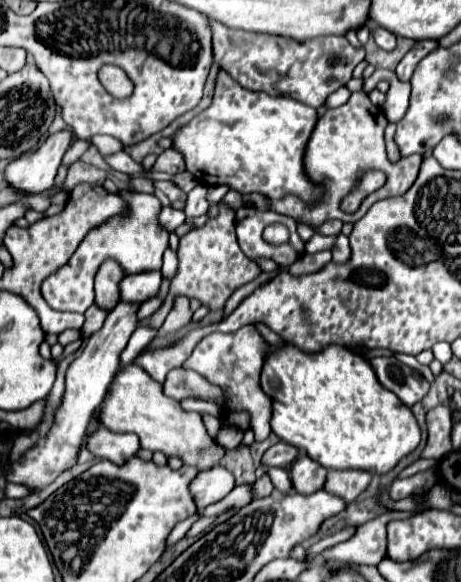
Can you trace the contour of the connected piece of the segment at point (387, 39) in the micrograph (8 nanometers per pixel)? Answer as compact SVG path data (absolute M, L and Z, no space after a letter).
M374 27L374 39L376 39L376 45L384 51L394 51L396 49L396 35L394 33L388 33L386 29L380 29L380 27Z

